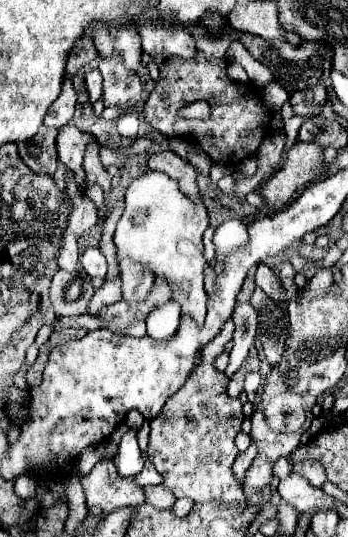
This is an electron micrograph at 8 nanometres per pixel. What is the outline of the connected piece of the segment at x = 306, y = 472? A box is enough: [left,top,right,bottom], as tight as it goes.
[292,461,326,487]

